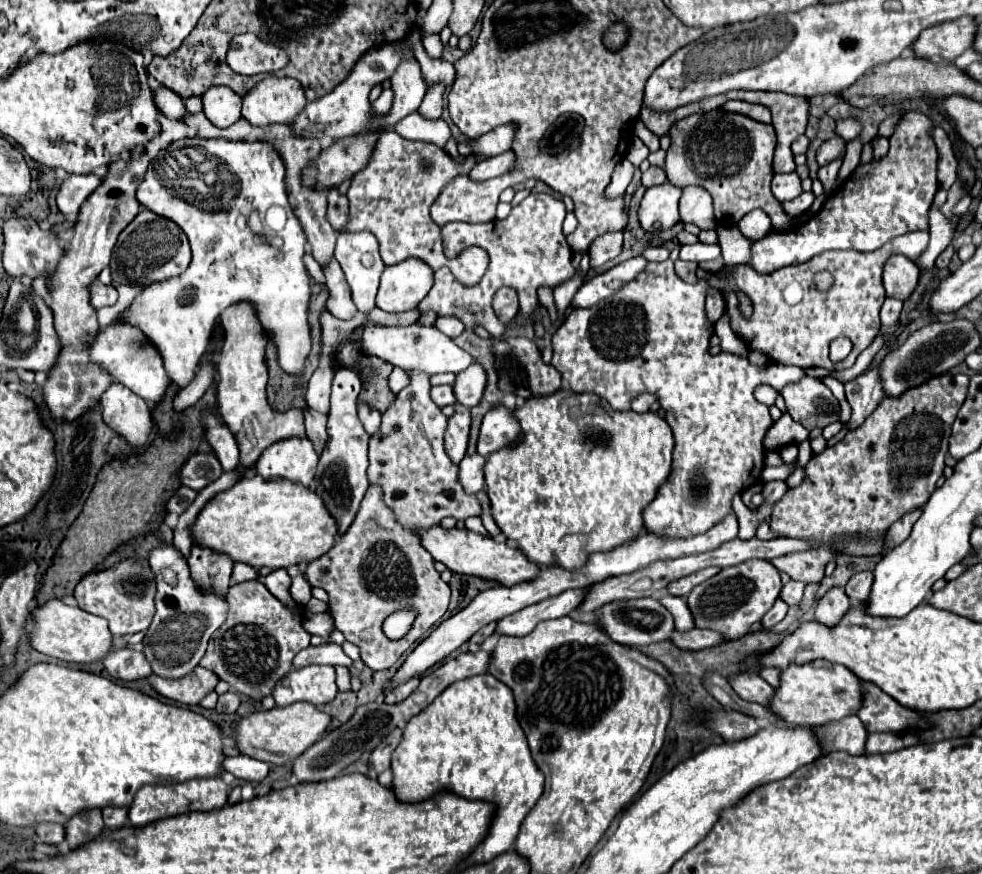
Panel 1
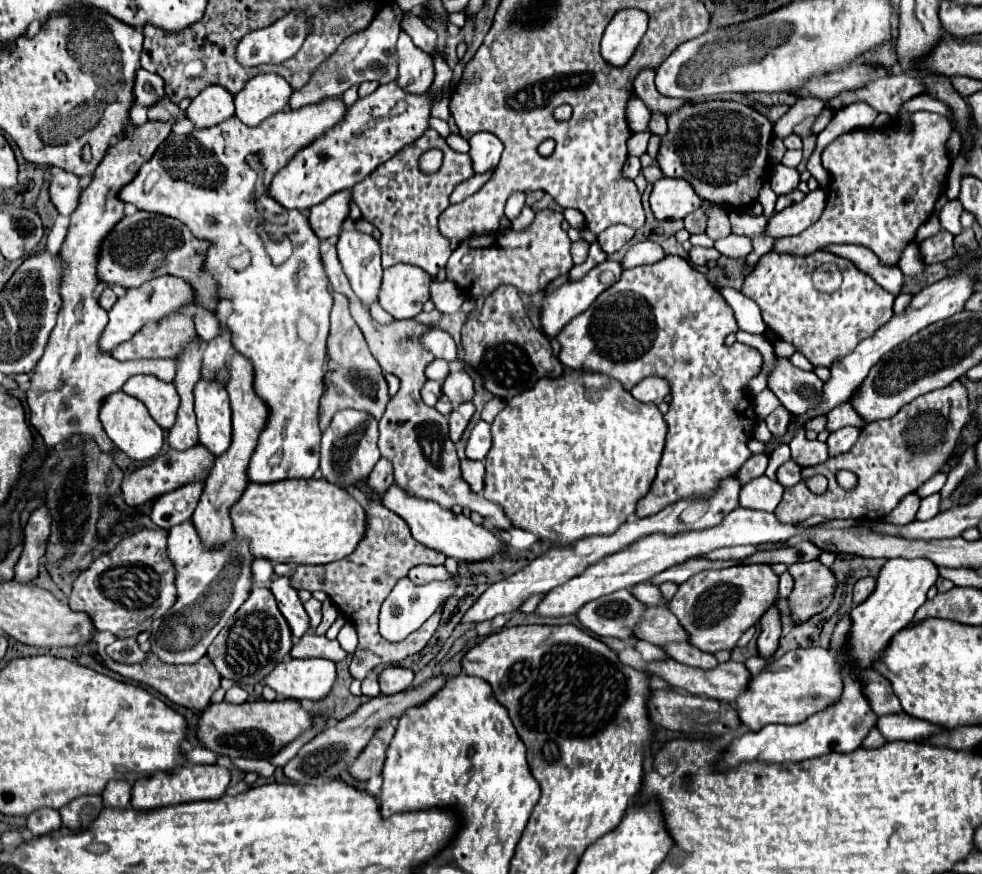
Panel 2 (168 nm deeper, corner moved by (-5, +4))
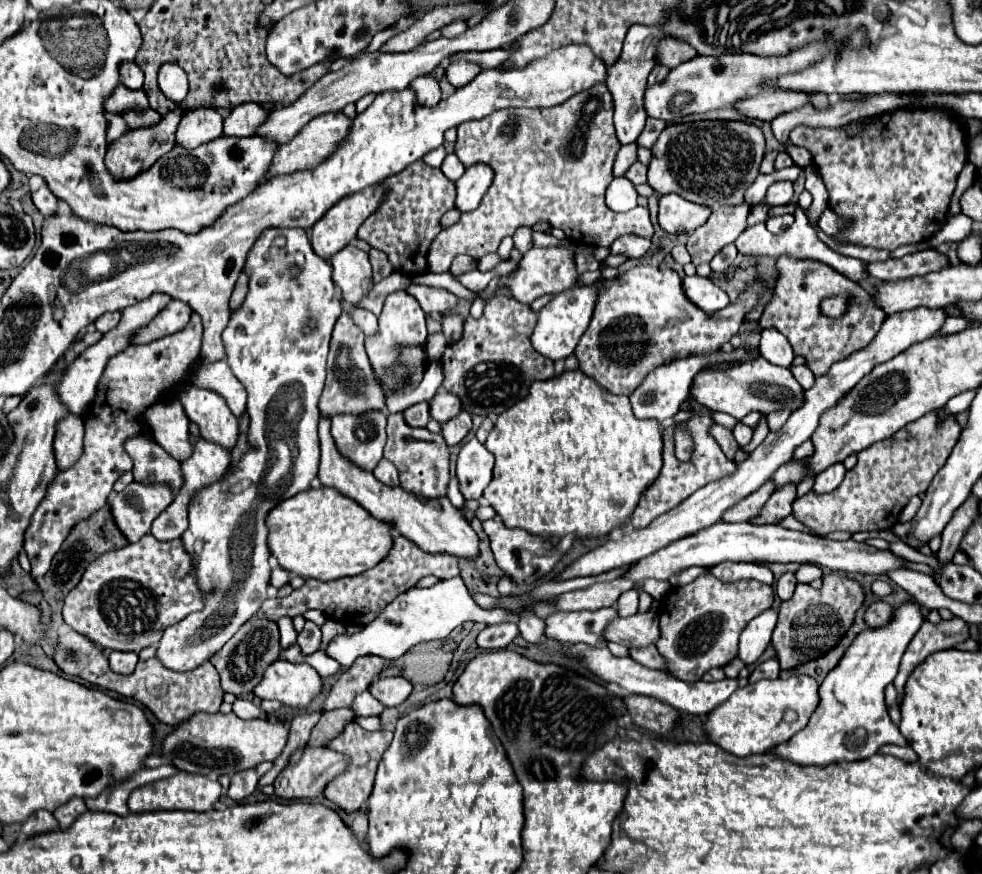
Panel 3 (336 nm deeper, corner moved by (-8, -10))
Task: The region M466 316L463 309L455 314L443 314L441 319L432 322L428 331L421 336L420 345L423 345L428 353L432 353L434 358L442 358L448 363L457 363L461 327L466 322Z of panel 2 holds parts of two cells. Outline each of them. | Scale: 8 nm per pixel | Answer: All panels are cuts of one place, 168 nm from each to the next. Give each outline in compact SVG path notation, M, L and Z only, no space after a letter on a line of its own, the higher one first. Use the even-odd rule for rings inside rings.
M463 309L453 313L446 313L441 316L441 319L436 322L432 322L433 327L442 328L442 330L449 331L452 338L456 340L456 343L460 343L461 327L466 322L466 316Z
M430 325L419 341L428 353L433 354L434 358L442 358L448 363L457 363L459 344L452 338L449 331Z

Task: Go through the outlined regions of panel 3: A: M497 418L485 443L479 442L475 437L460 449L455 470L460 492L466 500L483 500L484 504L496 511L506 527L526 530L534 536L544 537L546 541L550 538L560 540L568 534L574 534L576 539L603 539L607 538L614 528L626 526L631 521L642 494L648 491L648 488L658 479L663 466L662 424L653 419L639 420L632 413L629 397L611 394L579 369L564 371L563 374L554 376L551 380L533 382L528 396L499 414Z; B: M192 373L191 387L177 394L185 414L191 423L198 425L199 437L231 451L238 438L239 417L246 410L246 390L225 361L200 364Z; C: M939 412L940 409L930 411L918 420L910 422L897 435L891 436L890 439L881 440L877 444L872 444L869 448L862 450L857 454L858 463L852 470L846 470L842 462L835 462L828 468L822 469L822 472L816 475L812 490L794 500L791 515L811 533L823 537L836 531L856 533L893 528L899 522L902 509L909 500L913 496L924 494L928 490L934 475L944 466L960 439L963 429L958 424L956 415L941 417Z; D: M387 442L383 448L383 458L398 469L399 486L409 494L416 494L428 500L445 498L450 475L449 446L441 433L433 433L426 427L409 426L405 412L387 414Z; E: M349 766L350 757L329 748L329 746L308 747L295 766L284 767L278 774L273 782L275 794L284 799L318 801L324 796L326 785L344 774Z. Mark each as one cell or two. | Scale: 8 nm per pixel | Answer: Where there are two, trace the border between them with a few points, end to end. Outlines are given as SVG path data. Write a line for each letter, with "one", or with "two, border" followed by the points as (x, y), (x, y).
A: two, border (484, 443), (483, 445), (494, 456), (494, 462), (491, 480), (483, 490), (482, 499)
B: two, border (191, 385), (215, 391), (226, 402), (238, 419)
C: two, border (847, 470), (841, 482), (832, 490), (823, 493), (811, 490)
D: one
E: one

